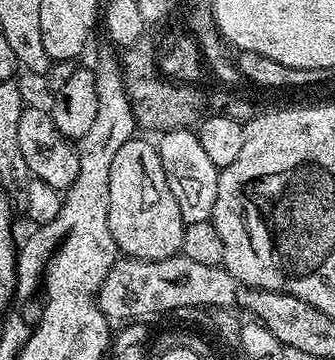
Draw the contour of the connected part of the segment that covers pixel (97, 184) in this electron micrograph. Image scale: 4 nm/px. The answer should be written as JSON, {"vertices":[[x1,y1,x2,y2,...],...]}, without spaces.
{"vertices":[[115,56,101,57,95,64,95,95,99,95,99,107,95,111,95,123,91,123,87,135,79,142,80,165,79,175,75,183,64,190,61,210,69,221,101,217,103,211,109,211,109,196,111,195,111,163,115,155,122,149,123,143,134,140,139,126,132,111,132,105,122,92,122,62]]}

